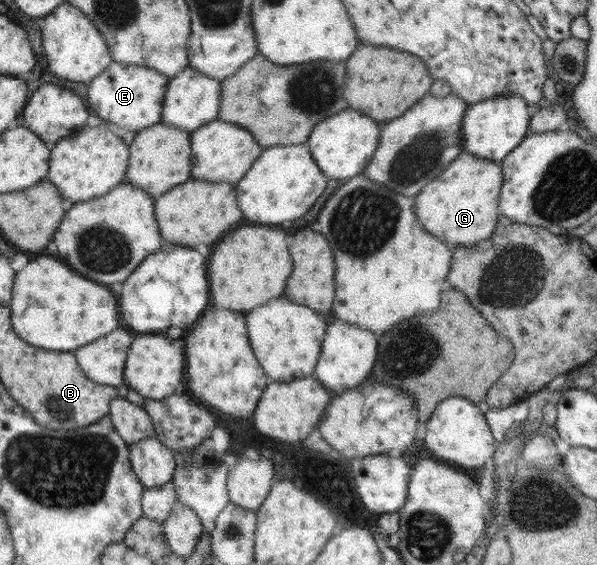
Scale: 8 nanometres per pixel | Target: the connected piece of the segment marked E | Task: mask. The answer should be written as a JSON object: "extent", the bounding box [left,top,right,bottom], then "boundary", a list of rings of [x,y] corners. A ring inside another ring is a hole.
{"extent":[87,61,170,133],"boundary":[[[113,61],[89,84],[87,102],[89,108],[107,123],[118,124],[135,133],[160,123],[163,118],[163,104],[170,77],[147,66],[121,64]]]}

